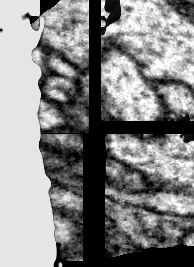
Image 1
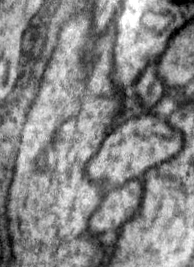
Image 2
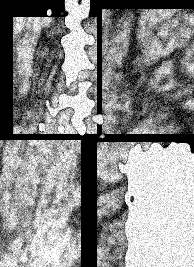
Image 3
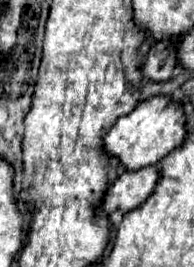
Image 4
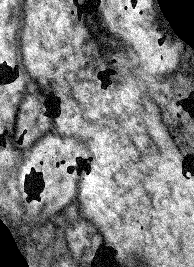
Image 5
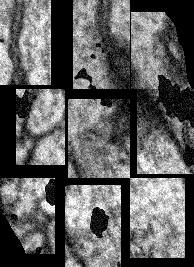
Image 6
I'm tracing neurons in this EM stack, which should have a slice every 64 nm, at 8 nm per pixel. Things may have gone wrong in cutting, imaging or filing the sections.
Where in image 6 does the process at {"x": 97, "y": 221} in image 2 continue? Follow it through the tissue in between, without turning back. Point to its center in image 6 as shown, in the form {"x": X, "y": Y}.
{"x": 48, "y": 109}

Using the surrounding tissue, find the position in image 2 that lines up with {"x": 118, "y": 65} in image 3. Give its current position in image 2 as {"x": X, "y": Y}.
{"x": 112, "y": 52}

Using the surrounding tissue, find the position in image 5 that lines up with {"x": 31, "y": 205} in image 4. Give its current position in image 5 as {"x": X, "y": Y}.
{"x": 110, "y": 37}

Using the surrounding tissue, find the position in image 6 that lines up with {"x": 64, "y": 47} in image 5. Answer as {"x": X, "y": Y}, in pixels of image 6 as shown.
{"x": 79, "y": 44}

